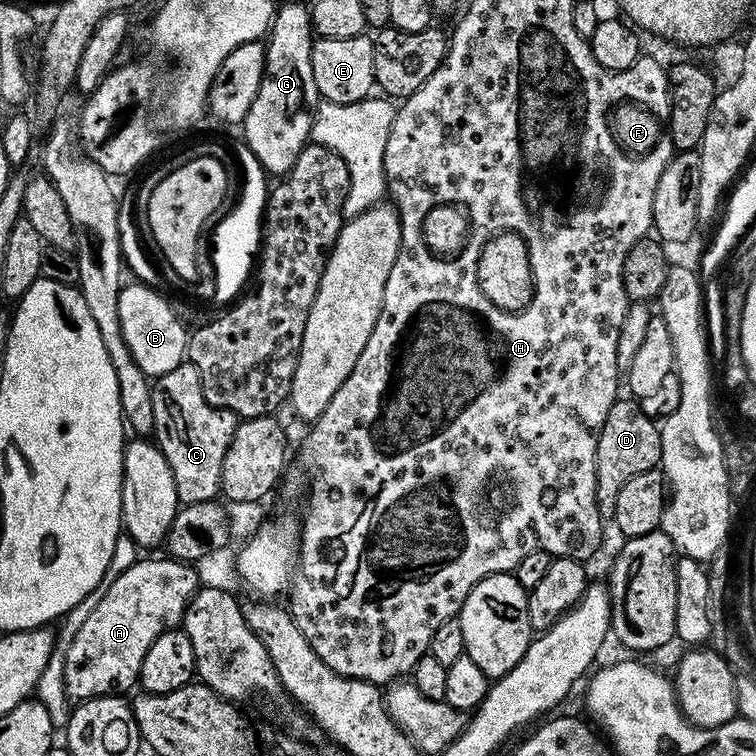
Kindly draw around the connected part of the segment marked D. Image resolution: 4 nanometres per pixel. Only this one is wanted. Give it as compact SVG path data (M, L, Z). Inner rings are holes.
M617 398L606 414L606 422L598 434L596 451L596 501L601 517L611 518L614 506L618 503L618 494L630 478L646 474L646 470L660 468L662 458L662 438L660 424L652 421L640 409L641 401L636 398Z

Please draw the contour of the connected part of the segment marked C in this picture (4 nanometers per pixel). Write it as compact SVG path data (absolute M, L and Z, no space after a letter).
M187 362L174 366L174 370L166 374L155 377L152 384L152 405L154 406L154 443L162 450L174 474L176 493L181 505L217 499L221 495L222 458L226 458L226 450L230 446L230 438L234 438L238 418L230 410L215 408L210 402L206 402L206 394L202 394L202 378L198 378L196 367Z

